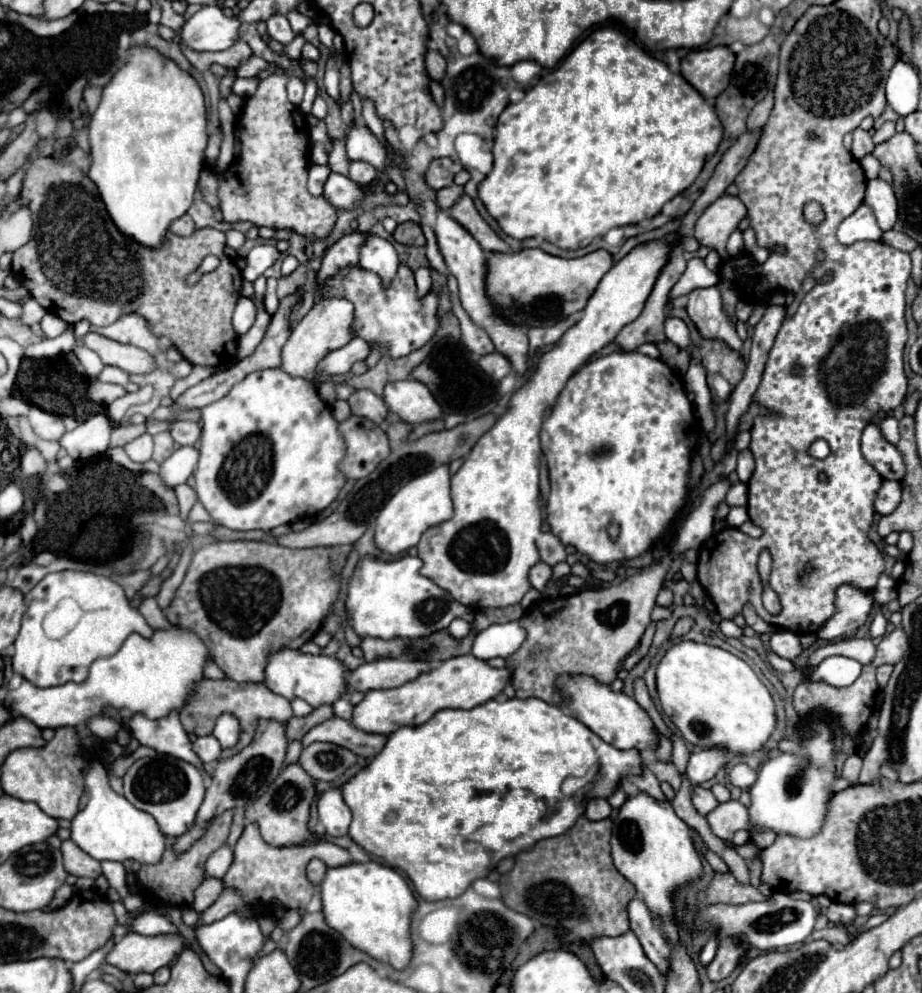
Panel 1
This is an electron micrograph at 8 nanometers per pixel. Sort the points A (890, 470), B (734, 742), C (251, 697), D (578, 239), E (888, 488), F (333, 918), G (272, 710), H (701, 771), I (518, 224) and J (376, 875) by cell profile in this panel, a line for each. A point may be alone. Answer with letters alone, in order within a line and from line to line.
A
B
C G
D I
E
F J
H

